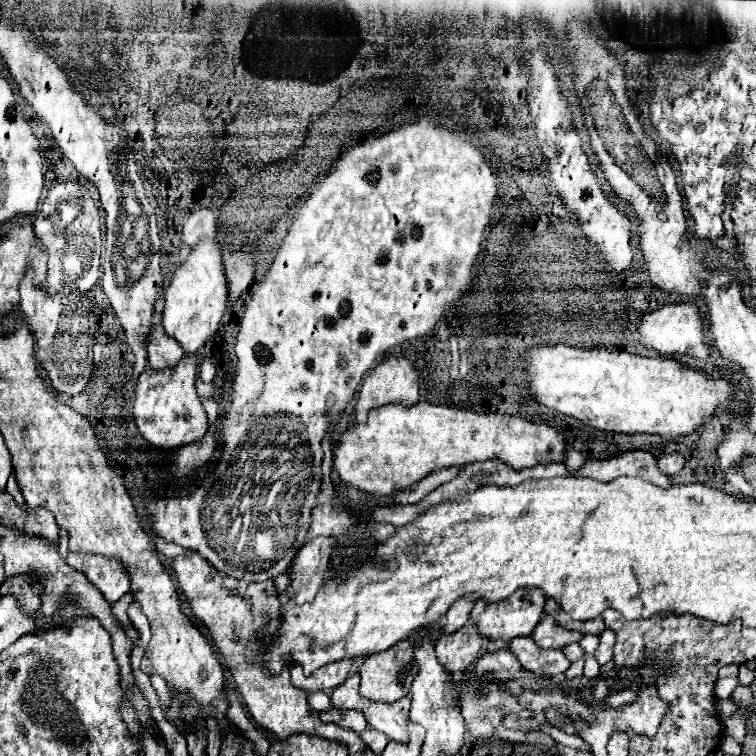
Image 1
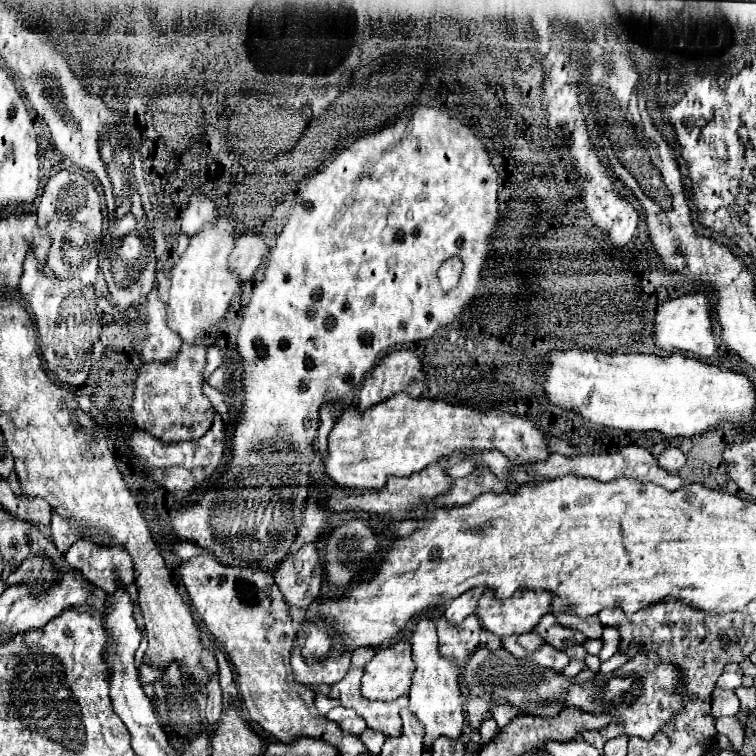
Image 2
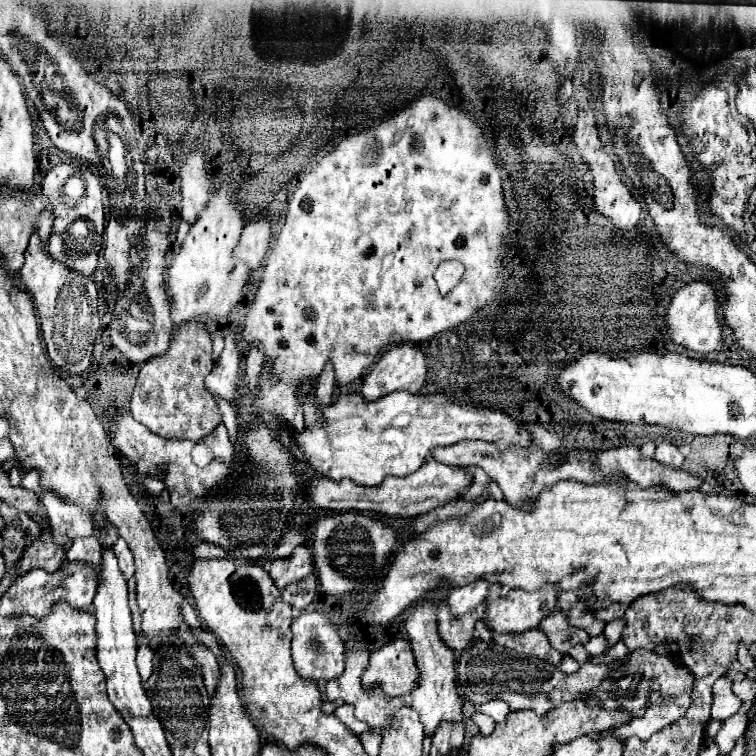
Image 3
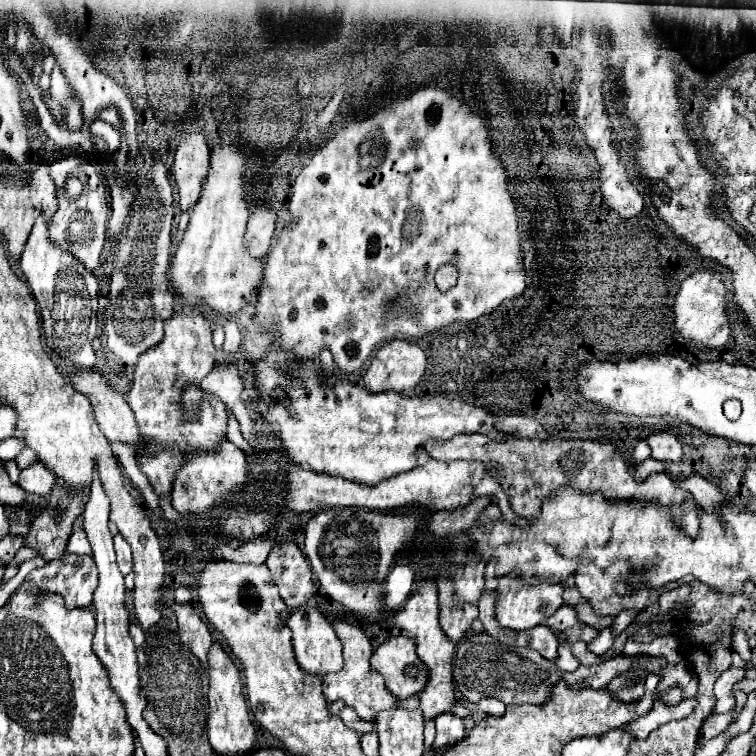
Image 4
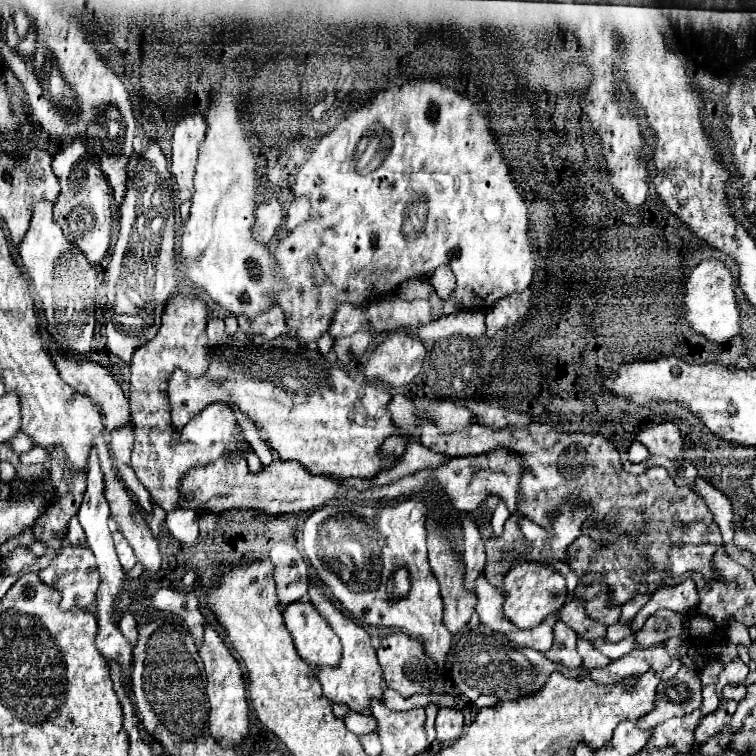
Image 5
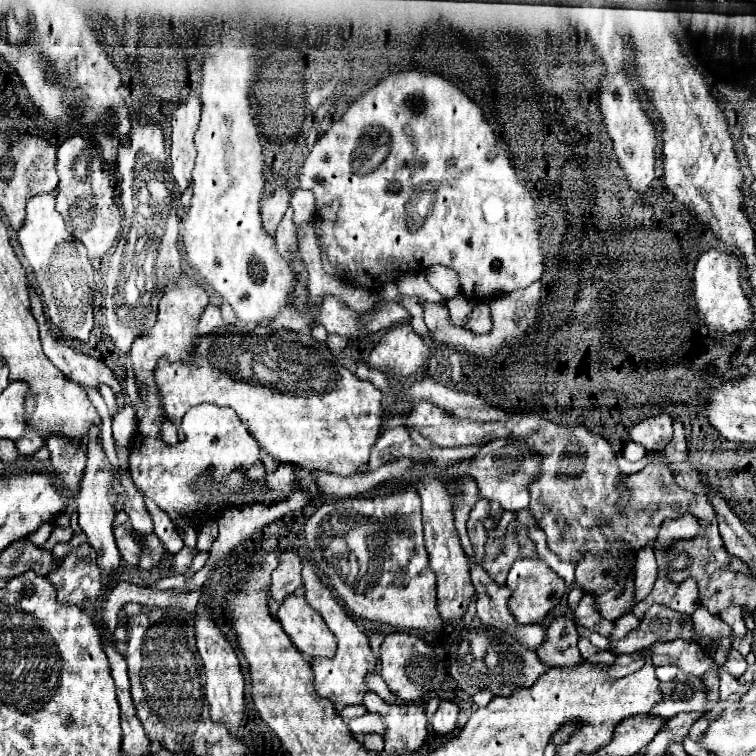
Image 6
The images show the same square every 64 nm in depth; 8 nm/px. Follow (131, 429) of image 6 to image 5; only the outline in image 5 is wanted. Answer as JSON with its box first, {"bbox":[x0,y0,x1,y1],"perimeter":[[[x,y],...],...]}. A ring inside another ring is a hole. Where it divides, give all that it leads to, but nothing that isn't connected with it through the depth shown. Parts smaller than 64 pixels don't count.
{"bbox":[110,430,134,466],"perimeter":[[[114,430],[110,436],[110,448],[112,454],[130,466],[130,454],[132,454],[132,442],[134,442],[134,432],[132,430]]]}

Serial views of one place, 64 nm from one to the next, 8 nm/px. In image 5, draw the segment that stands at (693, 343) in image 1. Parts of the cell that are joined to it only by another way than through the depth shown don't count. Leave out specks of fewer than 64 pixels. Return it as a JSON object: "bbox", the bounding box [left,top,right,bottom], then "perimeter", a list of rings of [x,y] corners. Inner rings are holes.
{"bbox":[682,258,740,344],"perimeter":[[[716,258],[702,260],[696,268],[692,268],[690,276],[686,278],[686,292],[682,300],[684,308],[684,320],[686,324],[702,334],[706,340],[714,344],[724,344],[740,330],[740,310],[736,304],[734,294],[734,276],[730,274],[730,268]]]}

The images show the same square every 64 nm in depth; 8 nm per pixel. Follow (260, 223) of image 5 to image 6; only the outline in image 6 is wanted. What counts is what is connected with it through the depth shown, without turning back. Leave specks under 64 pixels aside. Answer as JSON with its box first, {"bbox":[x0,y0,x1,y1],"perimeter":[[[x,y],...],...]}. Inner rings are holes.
{"bbox":[260,186,290,236],"perimeter":[[[286,186],[278,188],[270,198],[266,198],[260,206],[260,216],[262,216],[262,226],[264,230],[272,236],[276,232],[276,226],[280,224],[286,208],[288,208],[288,202],[290,202],[290,190]]]}

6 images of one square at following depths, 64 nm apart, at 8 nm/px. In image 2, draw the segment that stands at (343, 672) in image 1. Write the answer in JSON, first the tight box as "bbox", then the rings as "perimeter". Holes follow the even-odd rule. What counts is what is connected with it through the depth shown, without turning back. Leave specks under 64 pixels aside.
{"bbox":[292,646,350,688],"perimeter":[[[300,646],[292,652],[292,674],[298,684],[318,688],[332,686],[340,682],[350,668],[350,654],[332,656],[332,660],[324,660],[324,664],[316,664],[316,668],[308,668],[304,660],[300,660]]]}

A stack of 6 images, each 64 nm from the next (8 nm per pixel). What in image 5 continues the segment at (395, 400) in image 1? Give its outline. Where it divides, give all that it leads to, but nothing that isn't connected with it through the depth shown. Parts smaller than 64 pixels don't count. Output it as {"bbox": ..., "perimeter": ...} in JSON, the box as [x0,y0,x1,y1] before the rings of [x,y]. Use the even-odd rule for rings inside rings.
{"bbox":[366,332,426,388],"perimeter":[[[392,332],[388,334],[388,338],[376,346],[376,350],[370,354],[368,362],[366,362],[366,380],[368,382],[384,382],[388,386],[400,388],[400,386],[408,386],[422,370],[422,362],[424,362],[426,350],[422,346],[422,342],[406,332]]]}

